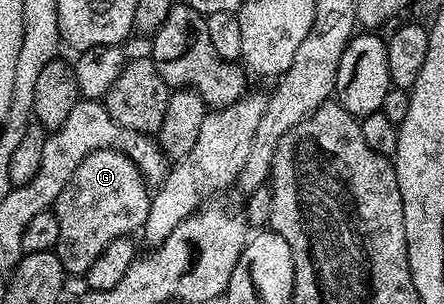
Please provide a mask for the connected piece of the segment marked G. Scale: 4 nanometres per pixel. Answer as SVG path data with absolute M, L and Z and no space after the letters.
M115 148L92 151L83 159L75 170L73 180L64 187L53 203L52 210L58 219L58 241L56 256L69 276L85 276L98 254L110 241L127 238L132 232L139 232L149 216L151 194L147 183L142 178L139 169L127 154Z

